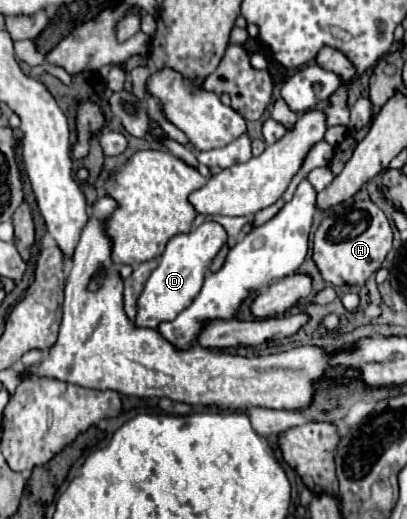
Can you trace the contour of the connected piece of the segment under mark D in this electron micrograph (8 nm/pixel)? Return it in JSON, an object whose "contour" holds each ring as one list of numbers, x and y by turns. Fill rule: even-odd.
{"contour":[[213,220,203,222,201,226,185,232,185,234,173,236,169,240,165,252,161,254,159,266,151,272,151,276,139,296,139,310,137,310,135,326,157,328,159,322,173,320,185,306,189,306,191,300,199,294,199,290,203,286,203,278,205,278,209,264,213,262,213,258,217,256,217,252,223,248,225,242,227,242,225,228]]}

